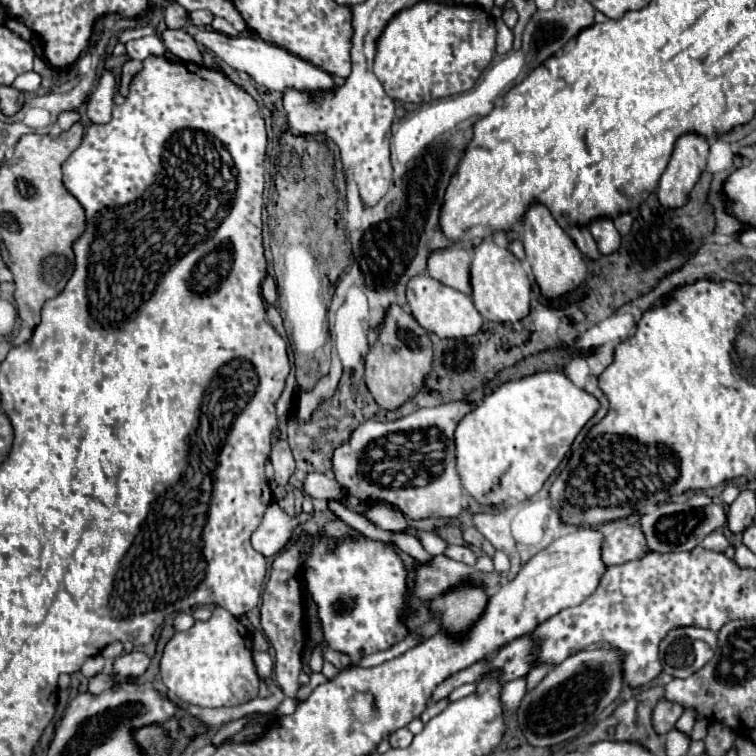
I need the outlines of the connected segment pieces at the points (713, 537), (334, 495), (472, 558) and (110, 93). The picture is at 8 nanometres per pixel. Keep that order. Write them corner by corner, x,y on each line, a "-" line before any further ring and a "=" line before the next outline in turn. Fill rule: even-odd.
712,531
704,541
702,541
702,547
704,549
710,549
710,551
724,551
728,549
728,539
720,533
720,531
=
310,473
304,479
304,491
310,497
318,497
318,499
338,499
338,501
346,495
344,487
336,479
330,479
330,477
322,475
322,473
=
452,545
452,547
448,547
444,551
444,555
448,555
454,561
462,561
466,565
474,565
476,563
476,555
468,547
456,547
456,545
=
104,71
98,87
88,99
86,113
92,123
108,123
112,119
112,105
114,105
112,97
114,97
114,79
110,71

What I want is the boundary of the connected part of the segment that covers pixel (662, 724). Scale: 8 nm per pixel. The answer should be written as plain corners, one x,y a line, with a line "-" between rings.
662,699
662,701
656,705
654,713
652,713
654,731
656,731
658,735
666,735
668,731
672,731
674,723
676,723
678,717
682,715
682,711
684,711
684,709
682,709
678,703
670,703
670,701

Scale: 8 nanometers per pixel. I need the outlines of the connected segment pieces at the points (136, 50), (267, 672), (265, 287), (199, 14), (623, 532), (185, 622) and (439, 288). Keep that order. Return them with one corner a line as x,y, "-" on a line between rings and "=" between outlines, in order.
142,37
142,39
128,41
126,49
128,49
128,57
130,59
140,59
140,61
144,61
150,55
160,57
166,51
164,43
160,41
160,37
=
254,651
254,663
256,663
256,669
258,669
258,675
260,675
260,677
270,677
270,675
272,675
274,661
272,661
270,653
=
270,275
262,281
262,295
264,295
264,299
268,303
274,303
278,299
278,295
276,295
276,281
=
192,11
190,13
190,19
196,27
208,27
214,19
214,13
212,11
=
620,523
612,533
604,535
602,561
606,565
622,565
632,559
640,559
648,553
644,533
636,525
=
180,613
176,619
174,619
174,629
176,631
188,631
192,625
196,623
196,619
188,613
=
416,275
416,279
412,279
412,283
408,283
408,305
412,309
414,319
426,329
432,331
434,335
442,337
442,339
458,339
458,337
468,337
468,335
476,335
482,325
484,319
478,313
478,309
474,307
472,299
448,285
442,285
440,281
428,277
428,275

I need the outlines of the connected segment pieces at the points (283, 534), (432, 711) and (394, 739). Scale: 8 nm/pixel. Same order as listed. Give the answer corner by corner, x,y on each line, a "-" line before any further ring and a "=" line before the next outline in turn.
270,503
260,527
252,535
252,547
260,551
264,557
278,555
284,545
290,541
294,529
302,523
306,523
308,515
288,515
284,509
278,507
278,503
=
444,697
444,699
440,699
440,701
436,701
436,703
430,703
428,705
428,709
420,715
420,719
422,719
422,723
428,723
432,717
436,717
442,709
446,709
446,705
450,703
450,699
448,697
=
402,727
390,735
390,745
392,747
408,747
412,743
412,737
414,735
406,727

